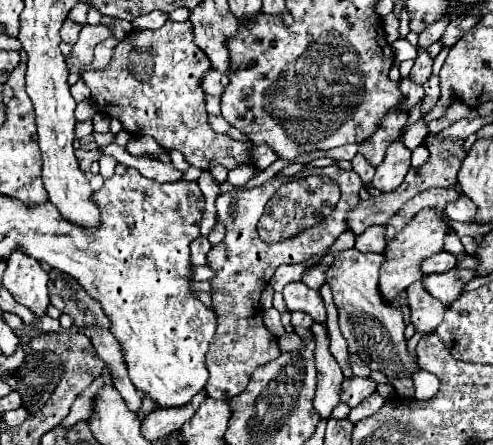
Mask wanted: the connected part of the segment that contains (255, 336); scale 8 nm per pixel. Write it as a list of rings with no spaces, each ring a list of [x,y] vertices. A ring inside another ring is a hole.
[[[337,165],[325,167],[325,175],[341,181],[341,199],[333,211],[323,223],[311,227],[309,231],[303,231],[301,235],[287,239],[283,243],[265,243],[261,241],[257,233],[257,223],[263,215],[263,209],[267,201],[273,197],[273,193],[282,184],[292,180],[293,177],[271,177],[267,183],[253,187],[253,189],[233,189],[229,193],[223,193],[217,197],[217,221],[225,225],[227,233],[225,239],[213,247],[207,255],[209,267],[215,269],[215,277],[211,279],[213,285],[213,307],[217,307],[217,331],[211,339],[205,367],[209,371],[207,391],[213,399],[227,399],[239,395],[247,383],[251,381],[251,375],[257,367],[277,359],[281,355],[277,337],[273,337],[267,327],[263,325],[263,316],[259,309],[259,295],[267,287],[269,279],[273,277],[275,269],[281,263],[307,263],[315,255],[325,255],[329,247],[335,243],[335,239],[345,231],[347,225],[347,213],[361,203],[359,191],[363,189],[363,183],[355,171],[343,171]],[[231,203],[237,205],[237,211],[231,213]]]

